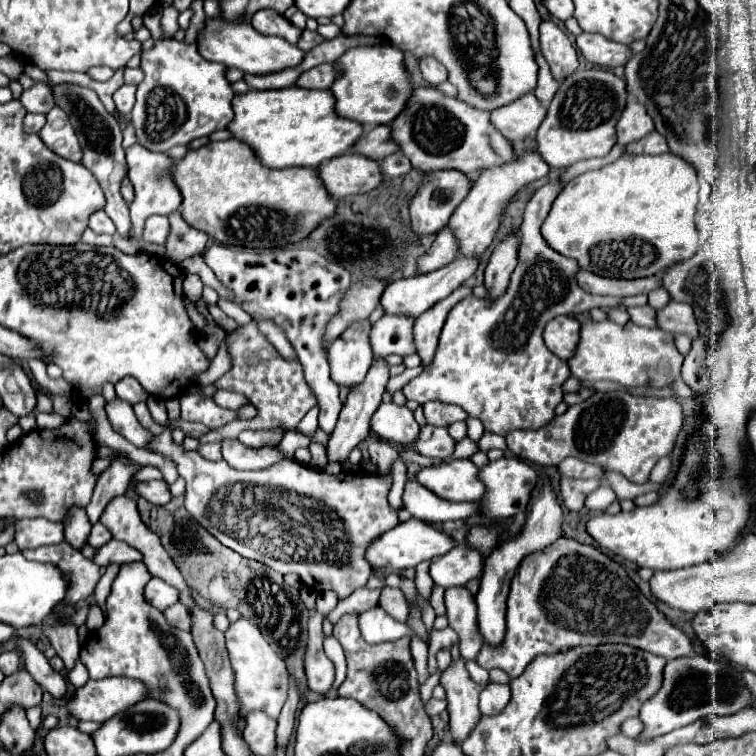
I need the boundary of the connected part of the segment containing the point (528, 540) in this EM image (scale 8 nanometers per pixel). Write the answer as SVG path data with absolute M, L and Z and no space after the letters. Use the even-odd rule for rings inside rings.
M542 476L536 484L536 488L532 490L530 502L528 502L528 518L526 518L526 526L524 530L510 538L508 542L504 542L500 548L496 548L484 566L484 576L480 582L480 590L476 594L476 606L478 606L478 624L480 624L480 632L484 636L484 640L496 648L496 644L500 646L506 634L506 620L504 620L504 612L506 612L506 598L508 598L508 588L510 588L510 580L520 564L520 560L526 554L538 552L540 548L552 544L552 540L556 540L562 530L562 508L558 504L556 492L552 488L552 480L548 476Z

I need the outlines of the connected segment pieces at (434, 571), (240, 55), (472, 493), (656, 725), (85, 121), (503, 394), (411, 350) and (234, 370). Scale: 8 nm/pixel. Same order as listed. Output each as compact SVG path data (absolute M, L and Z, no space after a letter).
M464 544L452 548L444 556L436 558L430 564L430 576L434 584L442 588L464 586L472 578L482 574L482 556L476 550L466 548Z
M206 20L204 30L198 34L198 50L210 62L226 64L228 68L238 68L246 74L272 74L286 68L296 68L304 60L304 52L298 46L288 44L284 38L264 36L246 24L228 24L222 20Z
M450 460L422 468L416 480L448 502L478 502L486 492L478 478L478 468L470 460Z
M696 654L670 660L664 668L660 690L640 706L638 718L644 728L636 740L654 740L700 718L708 718L710 714L732 716L750 706L750 700L754 700L754 696L742 680L742 668L728 662L726 658Z
M54 84L54 86L50 86L50 90L54 96L54 104L68 114L70 124L76 130L76 136L82 146L82 166L86 166L92 172L92 176L98 180L100 188L104 190L104 196L106 196L104 212L116 224L118 234L122 238L128 238L128 230L130 230L128 206L120 194L120 182L126 176L126 160L124 160L124 150L120 146L122 130L120 130L118 122L104 110L96 92L90 88L76 86L76 84Z
M548 182L530 198L520 226L518 266L512 272L506 296L500 300L468 296L450 310L434 360L402 388L408 400L458 404L468 416L482 420L488 432L500 436L516 428L540 428L554 418L554 408L562 402L562 384L570 378L570 372L568 364L544 346L544 326L556 316L620 304L620 298L584 292L576 282L580 270L576 260L548 248L540 228L558 192L558 182Z
M384 314L374 326L370 334L370 344L374 350L374 356L410 356L416 354L416 344L414 344L414 318L412 316L392 316Z
M254 324L242 326L236 332L232 332L226 338L226 344L228 352L234 358L234 364L216 382L216 388L244 394L246 400L256 406L258 414L252 420L236 420L232 424L226 424L218 432L208 432L200 436L198 442L206 444L220 442L224 438L238 438L238 434L246 428L276 428L276 426L296 428L298 422L304 418L304 414L312 406L316 406L316 396L312 394L312 388L304 378L302 364L298 360L286 360L284 356L280 356L280 352L276 352L276 348L272 348L272 344L256 332Z

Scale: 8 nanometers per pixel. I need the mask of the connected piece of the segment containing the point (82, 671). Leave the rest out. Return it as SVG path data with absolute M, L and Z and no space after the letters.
M76 660L74 668L68 670L68 682L72 686L76 686L76 688L80 688L80 686L84 686L88 682L88 670L86 670L86 666L80 660Z

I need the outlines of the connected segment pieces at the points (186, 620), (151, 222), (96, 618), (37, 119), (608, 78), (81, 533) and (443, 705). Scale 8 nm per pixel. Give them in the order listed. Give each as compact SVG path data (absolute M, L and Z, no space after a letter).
M178 602L178 604L170 606L170 608L166 608L166 610L164 610L164 616L166 616L166 618L170 620L170 624L174 624L176 628L180 628L180 630L192 630L192 610L190 610L186 604Z
M150 216L144 226L144 240L152 244L166 244L170 224L166 216Z
M92 606L92 608L90 608L90 614L88 614L88 620L86 620L88 630L94 632L94 630L98 630L102 624L104 624L104 616L102 616L100 608L98 608L98 606Z
M26 114L24 116L24 132L38 132L44 126L44 114Z
M578 70L556 90L548 114L536 132L538 152L552 168L568 168L578 160L604 156L616 144L616 122L626 104L624 80L608 70Z
M80 508L80 512L72 512L72 516L68 516L68 520L64 520L62 524L64 524L64 540L72 548L82 550L88 544L88 536L92 528L86 512Z
M431 698L425 704L426 714L432 718L432 716L438 716L438 714L442 714L444 710L447 708L447 701L446 700L436 700Z

